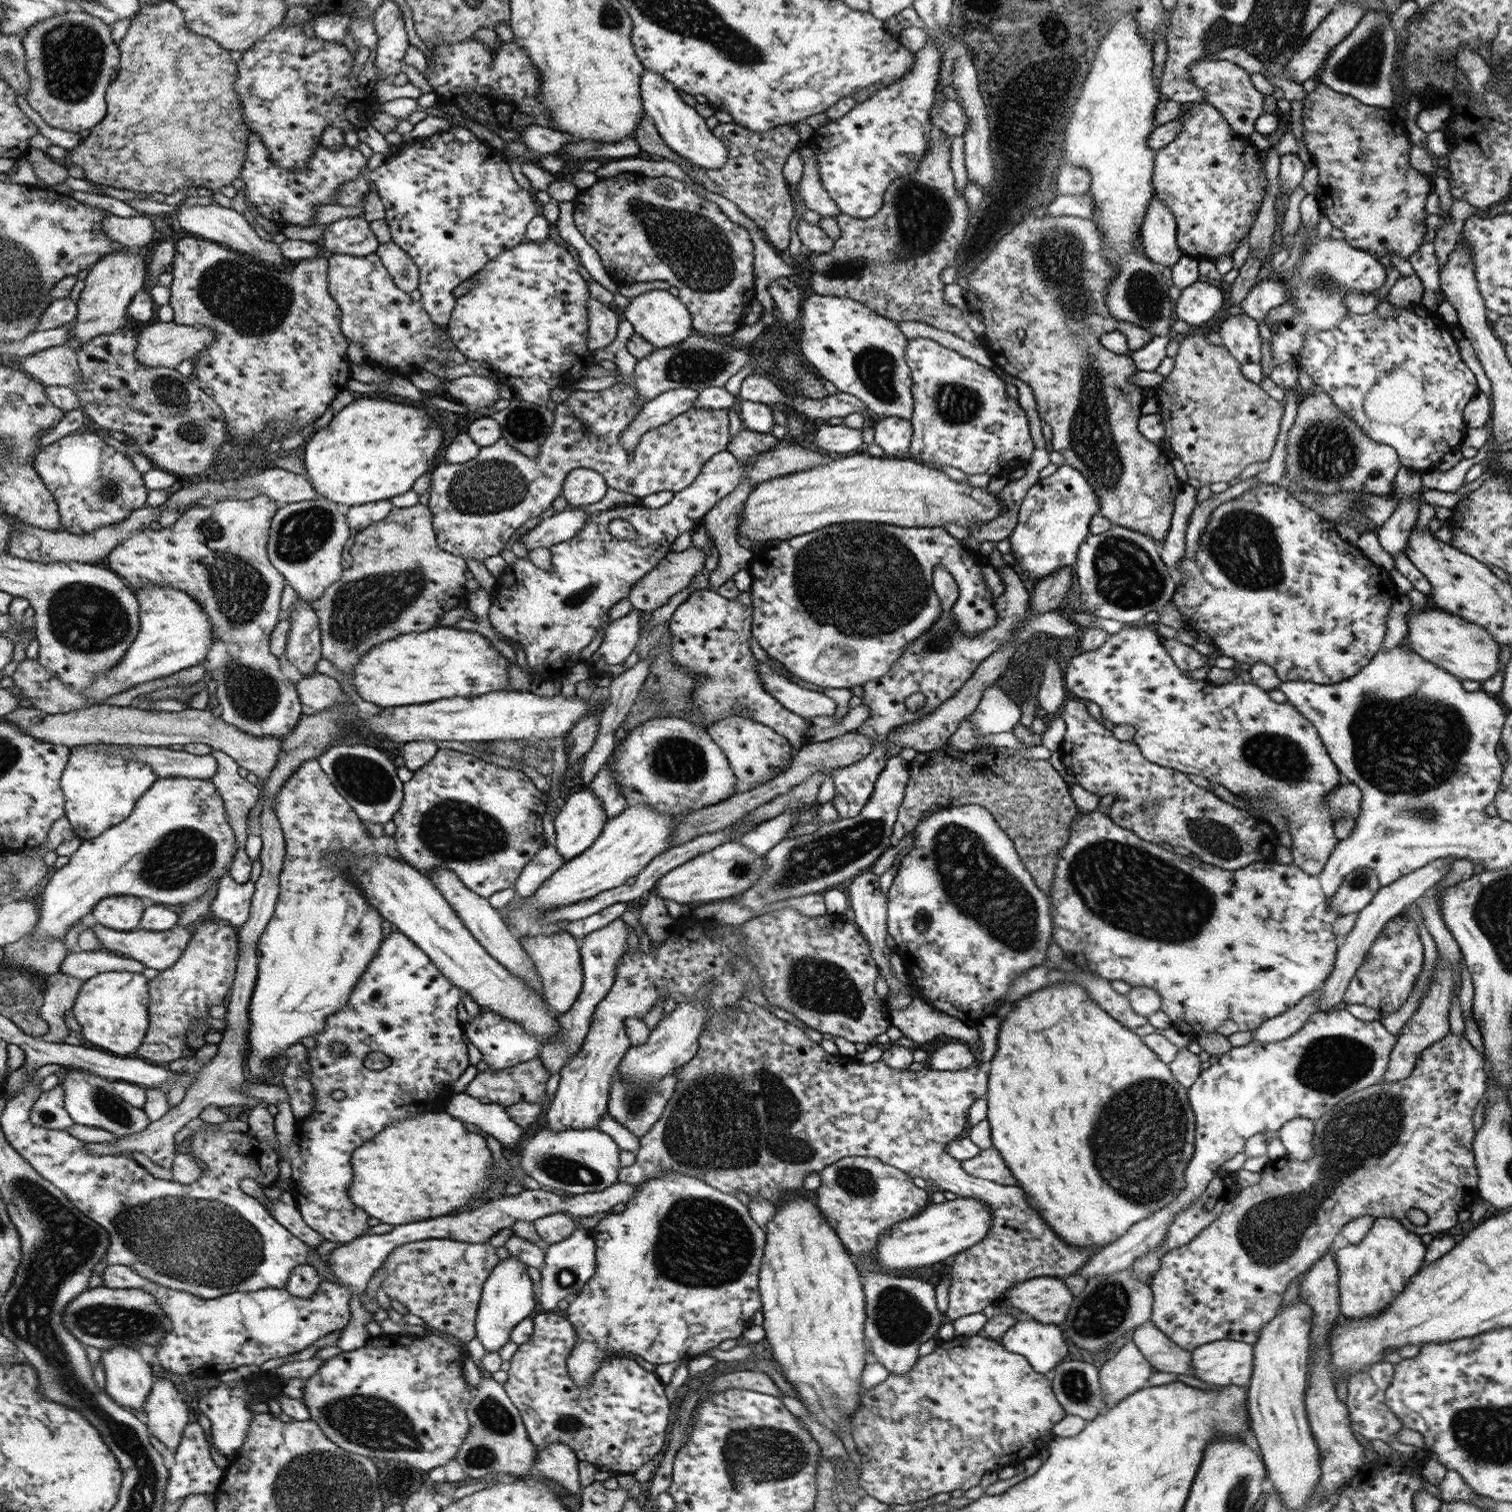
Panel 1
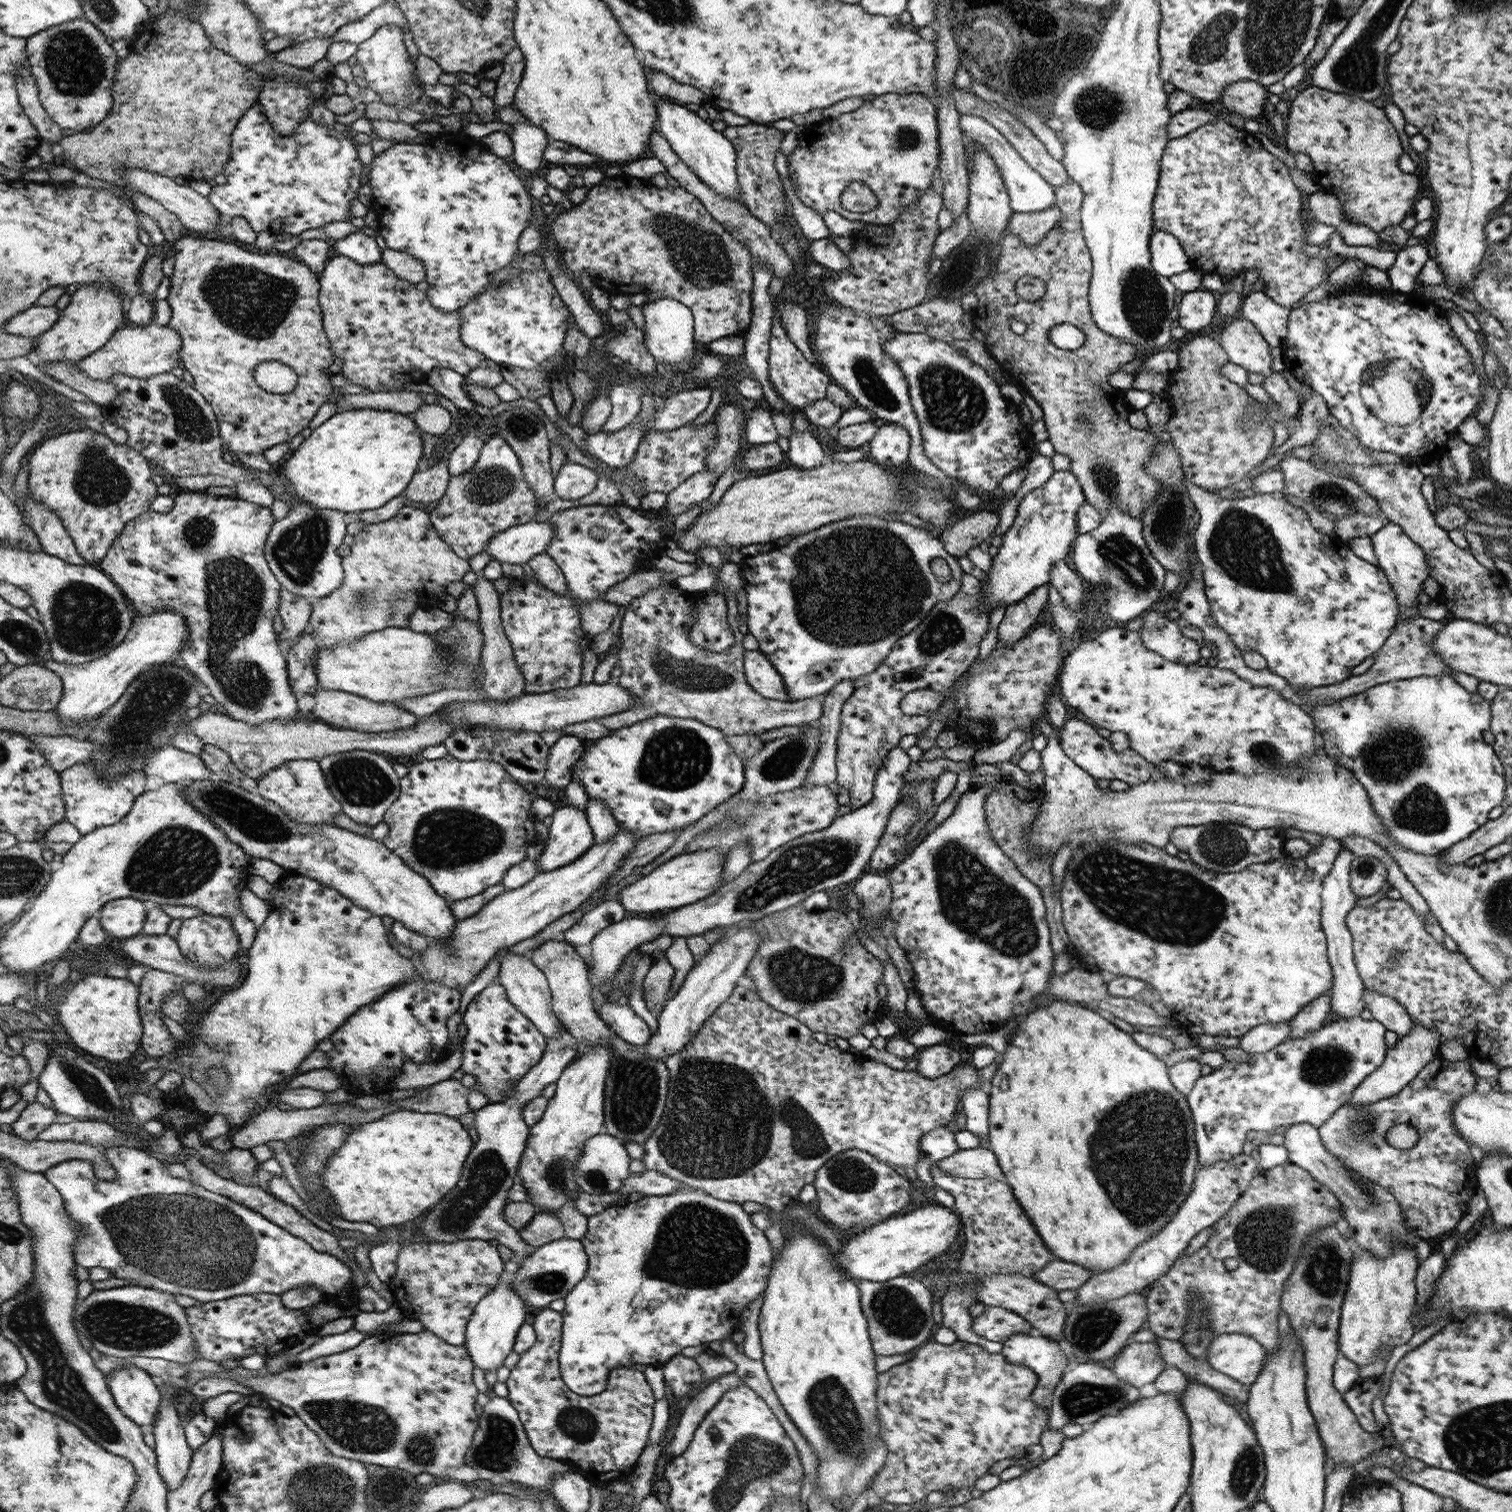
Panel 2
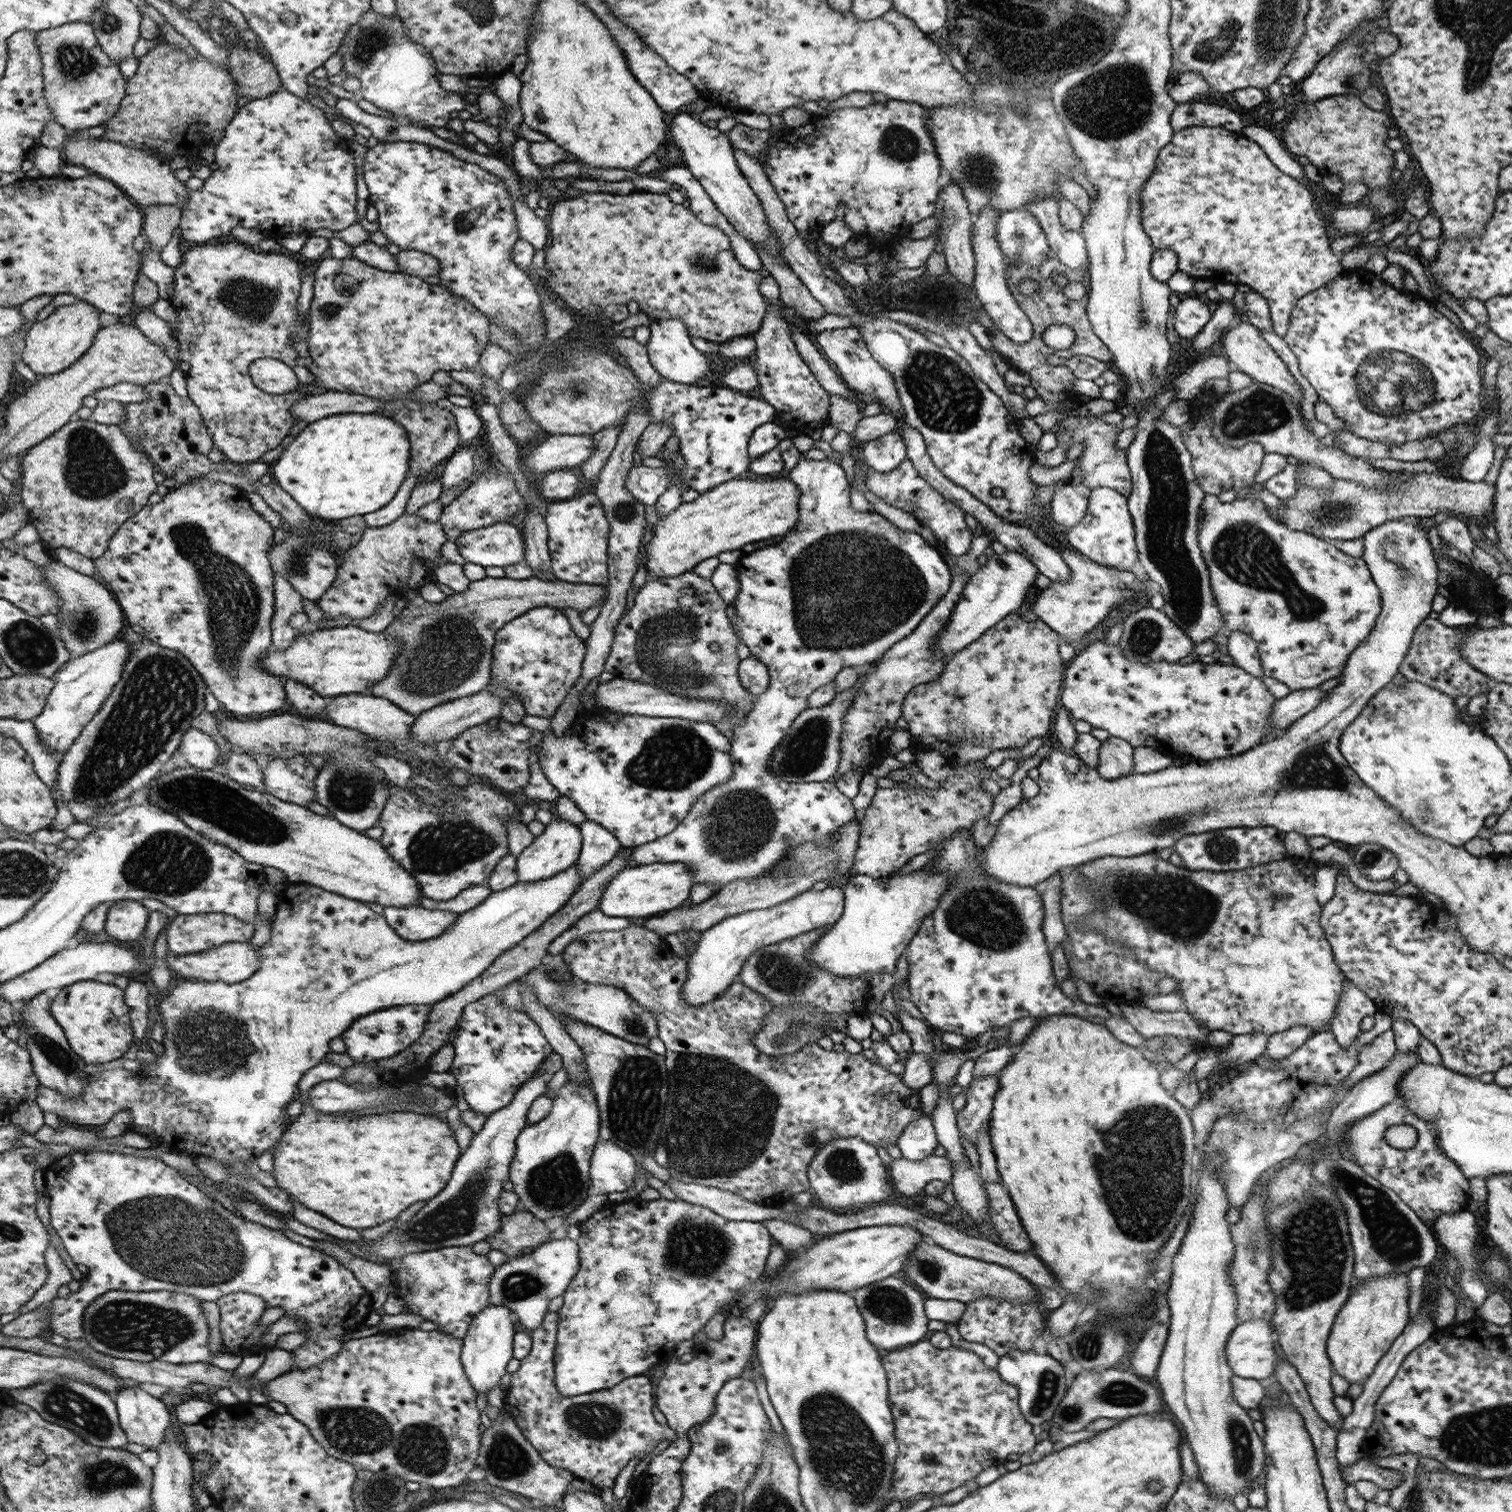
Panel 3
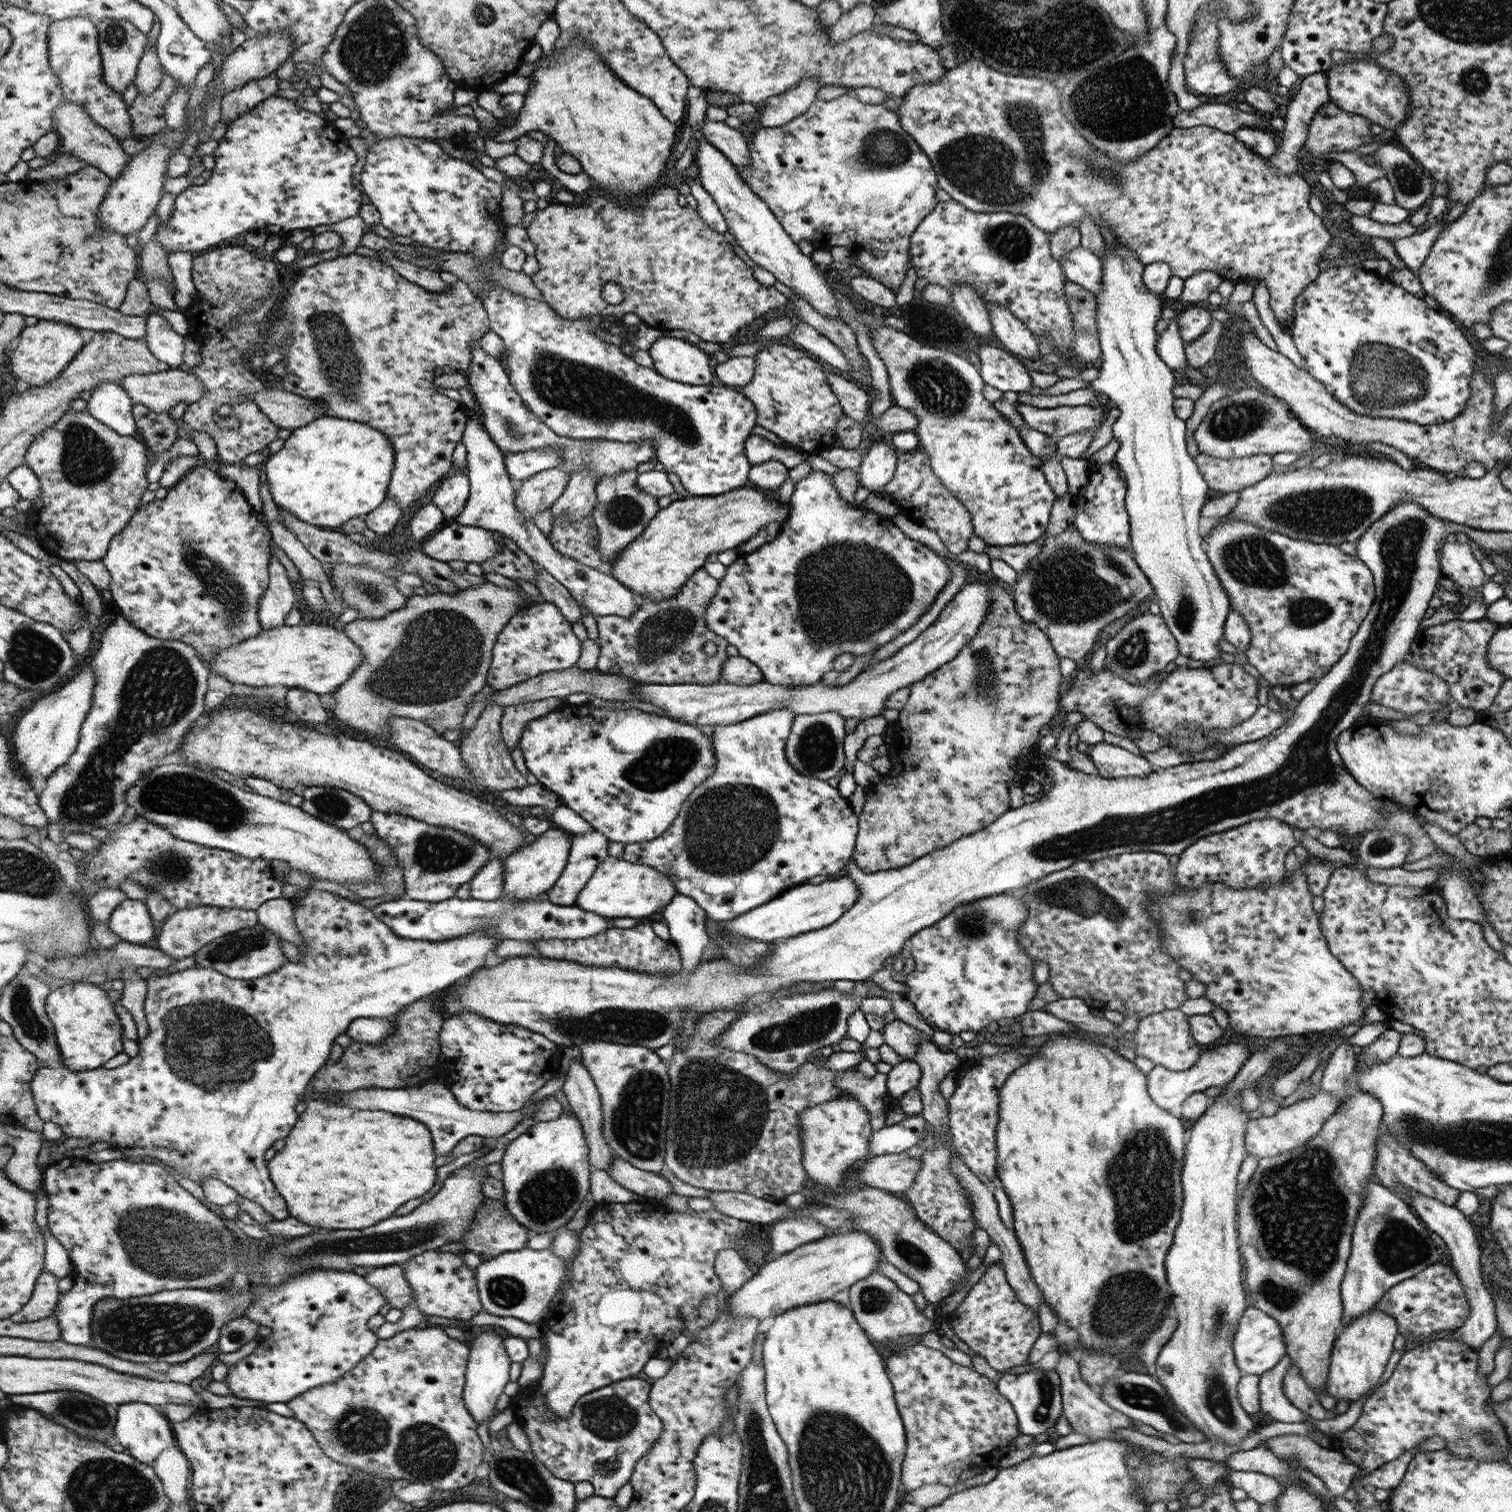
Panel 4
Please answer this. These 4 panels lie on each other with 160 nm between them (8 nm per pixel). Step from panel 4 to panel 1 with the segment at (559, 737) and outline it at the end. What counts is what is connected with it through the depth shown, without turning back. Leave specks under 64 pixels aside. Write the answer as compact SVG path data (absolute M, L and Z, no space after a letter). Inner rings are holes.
M660 716L658 718L648 719L637 727L634 727L627 733L624 739L618 741L617 746L607 763L611 764L611 767L613 768L612 776L614 776L614 780L619 784L623 795L627 798L626 808L629 808L629 806L632 805L650 805L653 809L658 809L669 815L677 815L678 813L688 814L687 810L697 811L698 809L718 804L736 794L736 777L734 777L734 772L730 768L729 759L726 758L725 751L718 746L718 743L713 741L713 738L710 738L706 726L684 720L683 717L680 716Z

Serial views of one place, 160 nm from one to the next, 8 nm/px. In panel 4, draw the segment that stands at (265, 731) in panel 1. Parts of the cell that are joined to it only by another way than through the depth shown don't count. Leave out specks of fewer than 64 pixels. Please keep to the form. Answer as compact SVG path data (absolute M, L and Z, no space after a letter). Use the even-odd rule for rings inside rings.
M203 463L191 468L176 485L170 487L164 500L155 499L149 504L144 504L141 510L138 510L138 514L134 514L133 522L113 539L112 545L101 560L113 578L109 584L109 590L112 593L112 598L122 610L122 616L128 618L132 626L146 632L148 636L164 641L179 641L192 646L197 651L198 658L206 664L215 660L219 650L230 649L230 647L238 645L246 639L258 637L263 630L258 611L261 596L270 580L268 565L270 565L271 554L270 541L273 540L273 537L269 529L258 522L256 514L253 506L250 506L248 500L244 498L244 492L237 483L227 481L217 472L205 467Z

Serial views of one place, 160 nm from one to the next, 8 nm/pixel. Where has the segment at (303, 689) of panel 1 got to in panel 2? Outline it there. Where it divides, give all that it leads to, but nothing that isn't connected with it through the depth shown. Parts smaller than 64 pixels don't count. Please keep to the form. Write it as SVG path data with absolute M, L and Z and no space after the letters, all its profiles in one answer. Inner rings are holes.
M316 690L314 694L314 704L311 710L316 720L327 723L328 725L336 726L342 729L352 729L360 732L388 732L396 729L412 728L419 718L400 708L400 705L395 705L394 702L372 702L368 698L364 698L351 692L341 690Z

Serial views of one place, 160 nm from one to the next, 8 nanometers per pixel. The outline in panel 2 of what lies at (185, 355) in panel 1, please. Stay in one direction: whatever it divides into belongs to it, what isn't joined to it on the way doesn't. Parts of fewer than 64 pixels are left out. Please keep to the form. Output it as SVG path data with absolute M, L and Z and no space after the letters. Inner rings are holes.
M154 322L145 327L127 324L113 334L113 338L98 349L96 353L78 361L83 370L93 379L108 381L117 374L132 375L138 378L150 378L157 374L170 373L177 368L181 360L182 339L176 329Z

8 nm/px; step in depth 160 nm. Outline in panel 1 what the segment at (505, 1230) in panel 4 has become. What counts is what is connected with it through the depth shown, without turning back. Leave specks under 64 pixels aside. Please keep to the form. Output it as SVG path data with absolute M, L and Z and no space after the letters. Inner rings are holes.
M554 1212L532 1222L546 1246L562 1242L576 1232L577 1223L567 1213Z

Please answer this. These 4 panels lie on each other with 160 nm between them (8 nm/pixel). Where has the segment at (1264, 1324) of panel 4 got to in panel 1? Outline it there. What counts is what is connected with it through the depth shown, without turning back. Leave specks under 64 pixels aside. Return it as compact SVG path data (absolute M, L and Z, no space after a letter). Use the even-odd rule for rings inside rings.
M1216 1340L1191 1351L1193 1376L1208 1384L1248 1387L1253 1371L1253 1345Z

